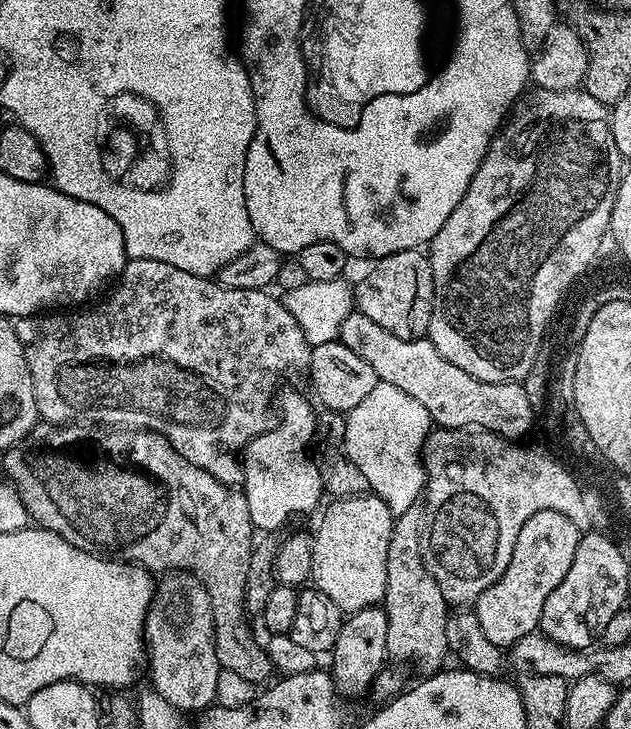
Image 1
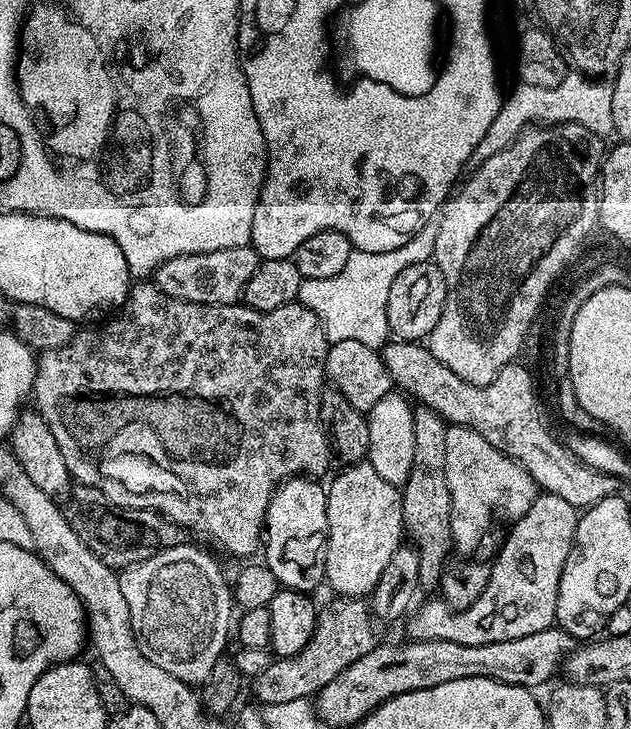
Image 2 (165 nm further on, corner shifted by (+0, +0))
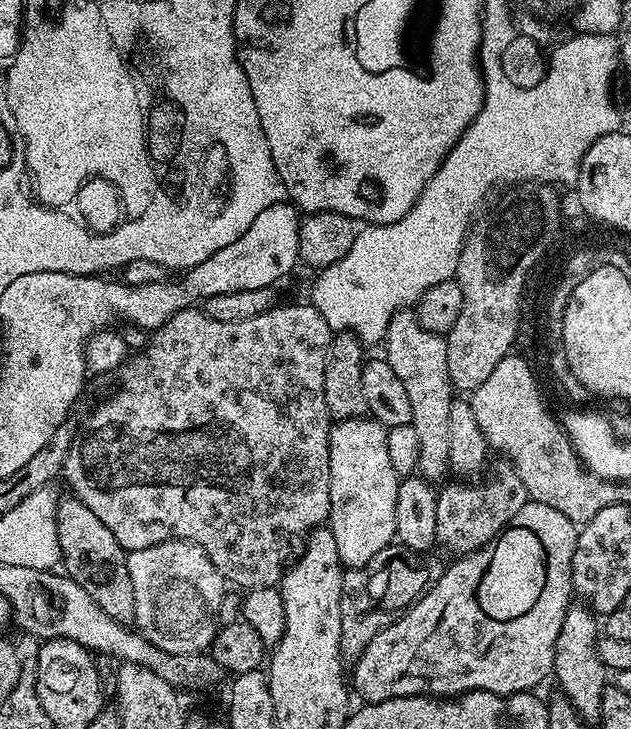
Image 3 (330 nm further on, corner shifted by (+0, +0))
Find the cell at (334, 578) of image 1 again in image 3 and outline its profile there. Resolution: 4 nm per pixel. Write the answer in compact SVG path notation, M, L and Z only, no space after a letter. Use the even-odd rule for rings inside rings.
M371 418L338 420L328 429L330 510L327 523L334 534L334 542L338 542L340 563L348 570L363 569L396 540L394 509L401 477L390 462L388 431Z

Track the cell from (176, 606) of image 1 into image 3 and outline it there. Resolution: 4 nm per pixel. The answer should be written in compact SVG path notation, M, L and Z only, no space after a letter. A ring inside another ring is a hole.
M167 540L128 552L130 582L134 582L135 625L144 637L166 654L199 656L212 647L218 627L218 608L226 581L210 558L189 540Z

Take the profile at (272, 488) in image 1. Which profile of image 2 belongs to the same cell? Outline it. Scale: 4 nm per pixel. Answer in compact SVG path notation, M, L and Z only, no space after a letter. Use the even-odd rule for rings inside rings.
M303 475L285 480L272 494L272 501L264 519L266 543L262 556L280 586L292 588L295 592L315 593L319 584L325 583L326 533L328 530L328 494L325 485L315 484L315 479Z

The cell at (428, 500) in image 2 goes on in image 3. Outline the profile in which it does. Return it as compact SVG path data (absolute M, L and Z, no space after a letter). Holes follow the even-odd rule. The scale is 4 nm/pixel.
M401 310L390 318L388 332L384 335L382 349L383 355L388 361L390 370L402 378L402 386L406 386L406 394L410 397L410 412L412 414L412 427L418 438L418 456L415 471L420 477L429 482L443 481L444 475L449 475L450 465L450 406L454 399L452 379L446 366L446 354L448 353L447 339L441 333L431 332L412 310Z

